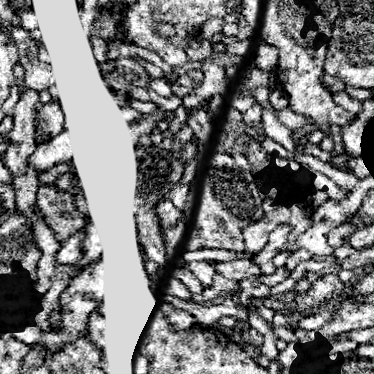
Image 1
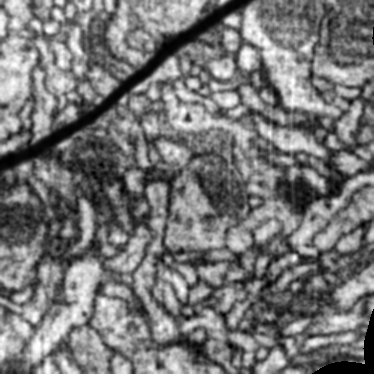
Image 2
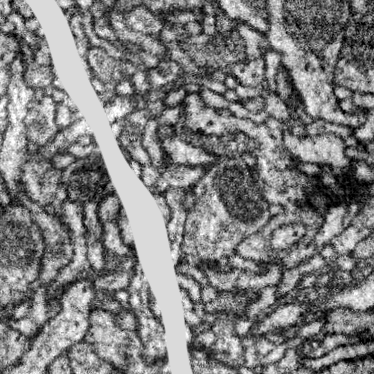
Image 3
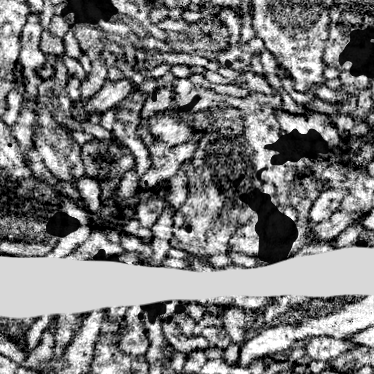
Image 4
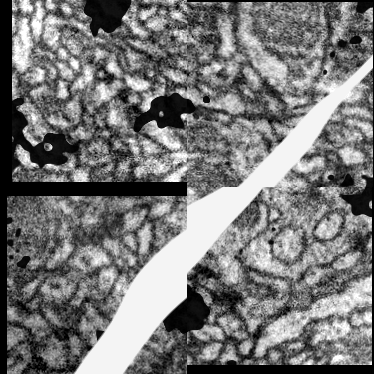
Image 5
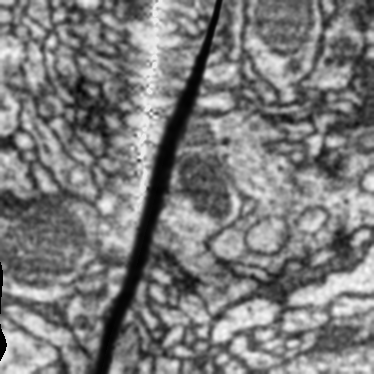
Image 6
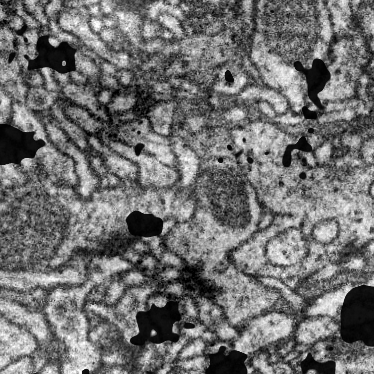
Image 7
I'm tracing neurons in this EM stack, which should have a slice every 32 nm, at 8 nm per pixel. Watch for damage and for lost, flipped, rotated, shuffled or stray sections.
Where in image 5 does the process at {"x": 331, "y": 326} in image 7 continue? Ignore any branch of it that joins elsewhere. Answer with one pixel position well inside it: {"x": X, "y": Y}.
{"x": 324, "y": 331}

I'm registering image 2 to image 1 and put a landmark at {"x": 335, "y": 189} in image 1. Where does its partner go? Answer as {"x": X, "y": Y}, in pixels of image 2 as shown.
{"x": 326, "y": 187}

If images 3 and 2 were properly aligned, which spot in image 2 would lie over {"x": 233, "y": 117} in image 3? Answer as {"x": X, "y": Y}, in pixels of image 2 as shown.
{"x": 206, "y": 114}

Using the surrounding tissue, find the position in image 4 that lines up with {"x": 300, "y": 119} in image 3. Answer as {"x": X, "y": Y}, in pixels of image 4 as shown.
{"x": 289, "y": 95}

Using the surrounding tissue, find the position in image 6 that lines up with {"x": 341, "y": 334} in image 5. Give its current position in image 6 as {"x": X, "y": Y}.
{"x": 321, "y": 324}

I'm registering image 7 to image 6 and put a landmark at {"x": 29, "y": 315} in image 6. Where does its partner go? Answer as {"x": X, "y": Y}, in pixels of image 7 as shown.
{"x": 9, "y": 303}

